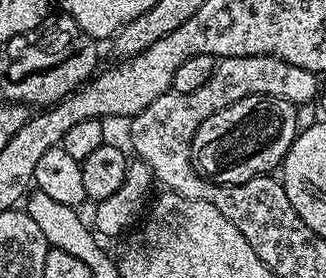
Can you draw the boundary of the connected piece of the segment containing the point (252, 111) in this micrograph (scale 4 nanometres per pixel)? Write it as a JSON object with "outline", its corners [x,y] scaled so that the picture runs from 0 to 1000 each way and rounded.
{"outline":[[[736,345],[690,396],[666,396],[617,439],[604,482],[592,482],[586,590],[656,662],[748,662],[840,622],[920,471],[917,403],[874,353]]]}

